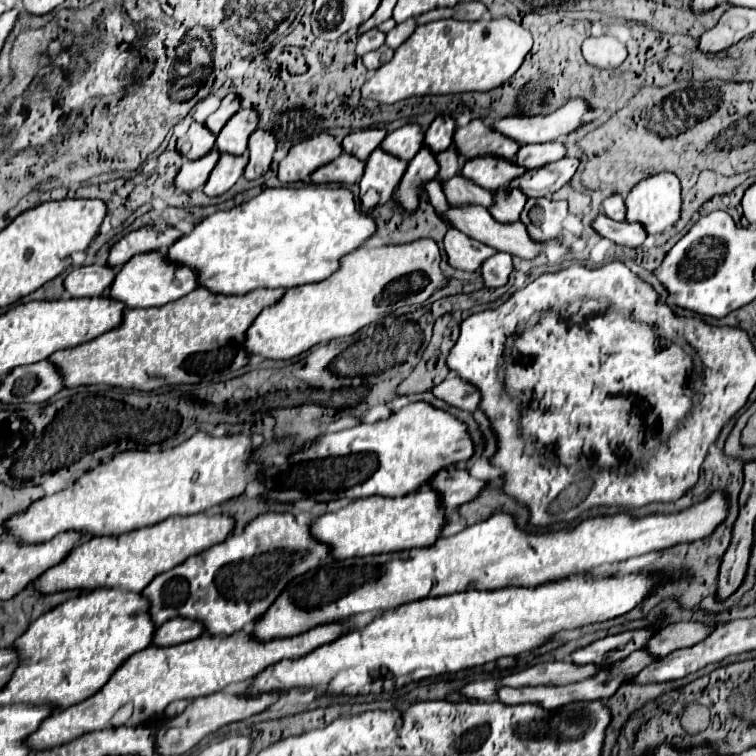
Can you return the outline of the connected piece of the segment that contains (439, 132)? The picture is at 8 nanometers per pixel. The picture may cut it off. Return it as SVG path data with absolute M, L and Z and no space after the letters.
M438 116L426 130L426 146L430 146L434 154L446 150L452 144L454 130L456 130L456 120L452 116Z

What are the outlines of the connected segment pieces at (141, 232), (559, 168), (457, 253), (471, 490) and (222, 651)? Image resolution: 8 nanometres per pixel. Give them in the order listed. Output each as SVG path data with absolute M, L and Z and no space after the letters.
M142 226L130 234L126 234L114 248L110 250L108 264L110 266L122 266L126 264L132 256L140 252L150 252L150 250L162 250L164 252L182 236L180 230L168 226L164 232L154 230L152 226Z
M562 158L558 162L550 162L546 166L528 170L526 174L514 178L508 188L520 188L528 198L540 198L554 194L564 184L570 182L570 178L576 174L580 166L578 158Z
M450 228L444 238L444 250L448 254L450 266L466 272L476 272L484 260L494 256L498 250L468 238L466 234Z
M450 466L446 470L440 470L432 480L430 486L440 492L442 502L446 508L460 508L466 502L472 502L482 488L486 486L484 480L472 478L466 468L460 466Z
M352 618L344 622L330 622L316 626L308 632L302 632L298 636L290 638L274 638L270 642L262 642L254 638L254 634L238 632L230 636L220 634L204 634L202 638L178 644L178 646L148 646L142 652L136 652L132 658L128 658L108 680L108 684L90 696L88 700L68 706L64 710L58 710L48 720L42 722L40 730L36 730L28 738L28 746L34 750L46 750L60 744L66 744L90 730L102 730L110 728L110 720L116 714L118 708L124 704L134 704L134 712L130 716L130 724L142 724L152 722L154 718L160 718L164 708L174 700L194 700L200 696L208 696L214 692L224 690L228 684L252 680L256 674L266 670L268 666L280 662L280 660L296 660L318 646L324 646L328 642L334 642L342 634L354 628Z

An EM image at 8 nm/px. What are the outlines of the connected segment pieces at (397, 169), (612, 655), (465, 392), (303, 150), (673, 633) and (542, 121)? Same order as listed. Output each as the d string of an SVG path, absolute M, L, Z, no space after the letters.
M380 146L370 154L366 168L364 168L364 176L360 180L360 198L364 198L364 194L368 190L376 190L380 194L380 202L384 204L392 198L394 190L398 188L404 172L408 168L406 160L400 160L388 152L384 152Z
M644 628L634 632L622 632L616 636L606 636L602 640L592 642L586 648L580 648L570 654L570 662L584 666L584 664L596 664L596 666L610 666L620 660L624 660L634 650L630 648L642 648L646 644L646 638L654 634L656 628Z
M452 374L442 384L438 384L432 392L436 394L436 398L448 402L450 406L456 406L460 410L472 412L474 418L476 418L476 422L482 428L490 428L488 416L480 410L480 390L474 384L470 384L464 378Z
M322 132L308 140L294 144L288 156L280 162L278 180L280 182L304 182L318 166L338 158L342 154L342 146L334 140L334 136Z
M680 622L670 624L662 630L658 630L646 644L646 652L654 658L666 658L668 654L698 644L702 638L706 638L714 630L712 624L700 624L700 622Z
M572 98L562 108L550 114L534 116L508 116L494 122L494 130L502 132L508 138L514 138L522 144L538 144L564 140L570 132L586 124L584 116L590 112L590 104L584 98Z

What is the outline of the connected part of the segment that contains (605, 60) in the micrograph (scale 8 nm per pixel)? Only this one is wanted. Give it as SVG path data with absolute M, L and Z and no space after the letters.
M612 36L600 38L586 38L582 42L582 56L588 64L598 68L616 68L624 62L626 46Z

